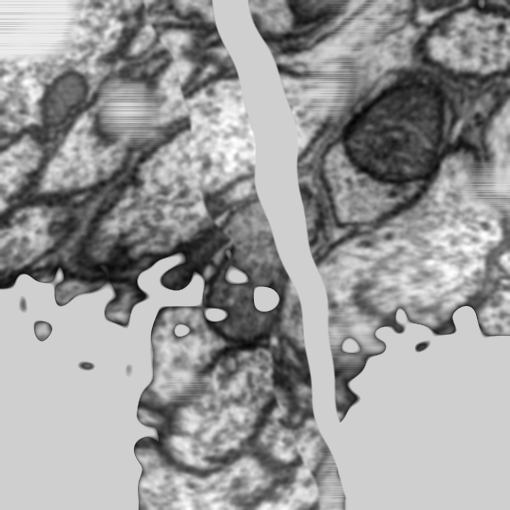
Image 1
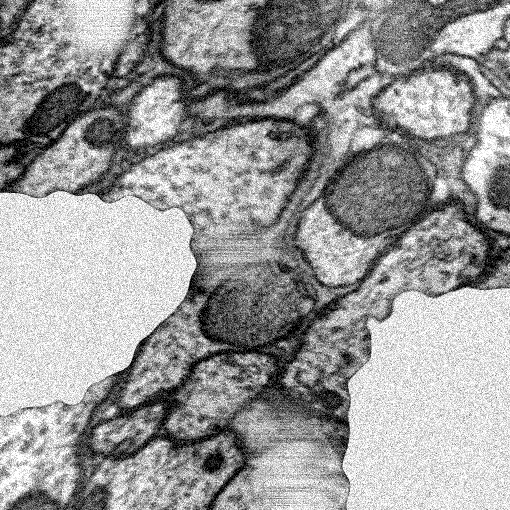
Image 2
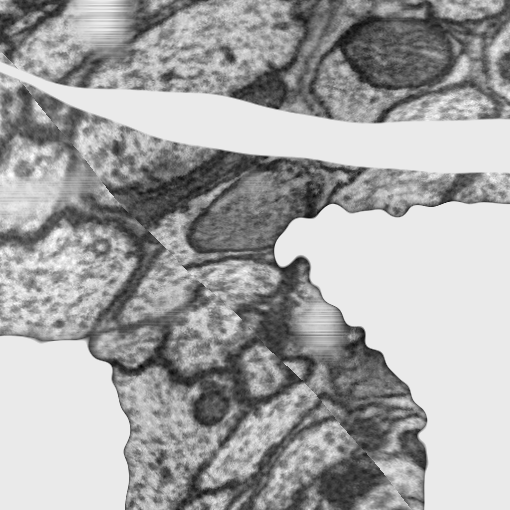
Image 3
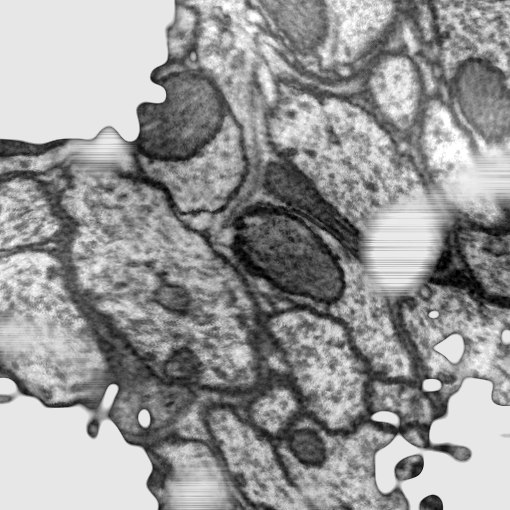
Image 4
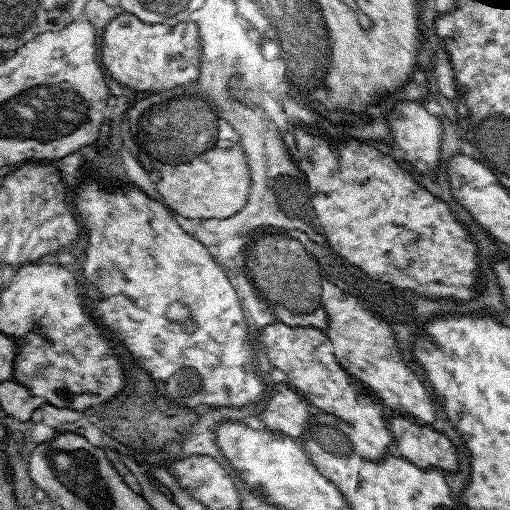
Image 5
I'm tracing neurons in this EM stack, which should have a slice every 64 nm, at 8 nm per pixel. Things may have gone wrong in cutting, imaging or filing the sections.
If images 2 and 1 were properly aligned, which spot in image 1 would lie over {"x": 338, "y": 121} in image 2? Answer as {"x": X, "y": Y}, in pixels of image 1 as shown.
{"x": 357, "y": 76}

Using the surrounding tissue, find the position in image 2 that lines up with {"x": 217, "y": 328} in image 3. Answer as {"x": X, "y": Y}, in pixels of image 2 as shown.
{"x": 206, "y": 406}

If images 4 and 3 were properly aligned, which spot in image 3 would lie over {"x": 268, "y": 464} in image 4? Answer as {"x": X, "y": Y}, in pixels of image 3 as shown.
{"x": 235, "y": 445}

